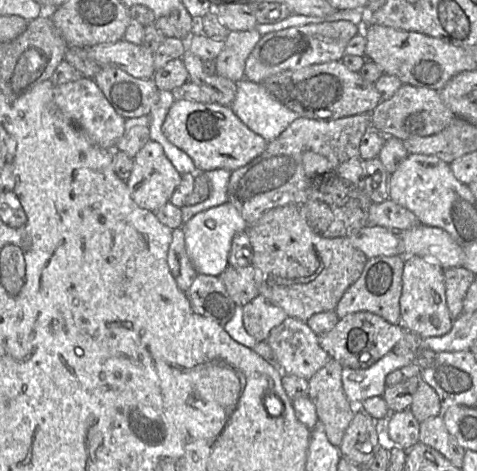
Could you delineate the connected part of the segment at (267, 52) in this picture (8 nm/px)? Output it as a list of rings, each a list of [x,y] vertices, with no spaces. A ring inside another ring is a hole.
[[[338,20],[320,24],[295,26],[268,33],[261,37],[245,63],[244,78],[257,84],[274,74],[294,71],[315,64],[341,61],[351,38],[362,31],[350,21]]]

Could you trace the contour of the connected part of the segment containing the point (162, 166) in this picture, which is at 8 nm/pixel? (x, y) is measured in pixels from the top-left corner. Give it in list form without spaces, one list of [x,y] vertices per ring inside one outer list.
[[[149,140],[133,160],[132,172],[126,181],[131,198],[139,207],[155,212],[170,201],[181,182],[181,175],[165,155],[163,147],[153,140]]]

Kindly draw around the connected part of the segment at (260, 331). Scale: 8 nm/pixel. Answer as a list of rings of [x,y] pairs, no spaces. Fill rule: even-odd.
[[[258,295],[243,306],[243,325],[246,332],[258,342],[266,341],[270,331],[288,315],[263,296]]]

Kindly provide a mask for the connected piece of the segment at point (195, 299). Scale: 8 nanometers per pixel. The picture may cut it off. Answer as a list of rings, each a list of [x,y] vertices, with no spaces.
[[[198,274],[185,293],[196,314],[210,318],[221,326],[234,314],[236,304],[218,276]]]

